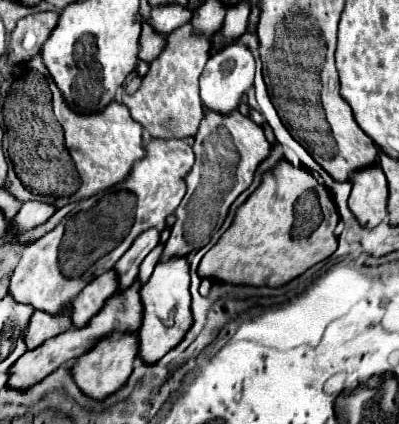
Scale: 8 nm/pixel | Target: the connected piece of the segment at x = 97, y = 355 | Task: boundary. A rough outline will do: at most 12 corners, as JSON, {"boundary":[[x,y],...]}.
{"boundary":[[136,335],[100,337],[70,367],[86,397],[104,401],[126,385]]}

